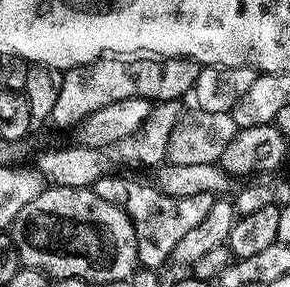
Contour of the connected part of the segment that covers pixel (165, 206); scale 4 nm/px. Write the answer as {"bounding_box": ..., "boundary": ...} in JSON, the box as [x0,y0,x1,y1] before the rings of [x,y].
{"bounding_box":[95,177,214,270],"boundary":[[[102,177],[96,182],[95,191],[100,198],[106,199],[107,202],[114,202],[121,206],[128,217],[132,221],[132,226],[135,229],[136,241],[136,257],[137,262],[144,267],[152,270],[159,270],[160,265],[164,264],[176,252],[178,242],[191,230],[193,227],[198,227],[198,223],[202,223],[202,219],[206,219],[206,215],[210,215],[210,207],[214,200],[213,195],[188,195],[188,196],[170,196],[161,192],[161,190],[152,184],[144,185],[138,183],[134,179],[126,179],[121,187],[116,187],[116,183],[112,179]]]}

